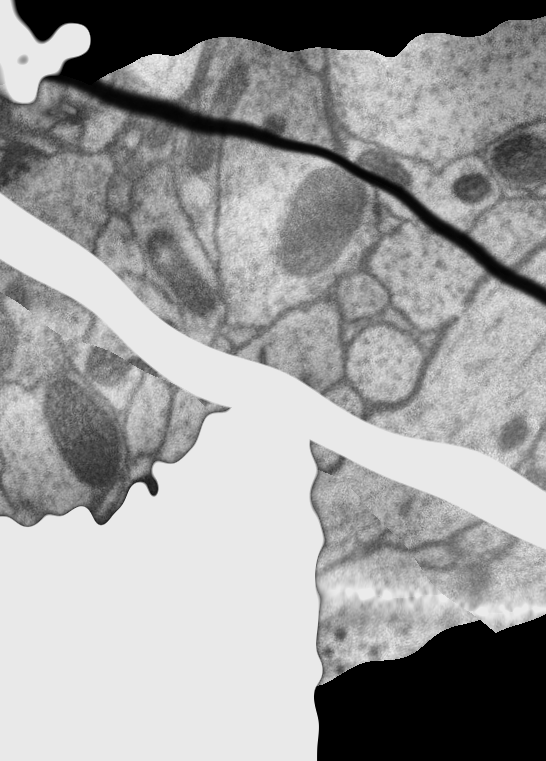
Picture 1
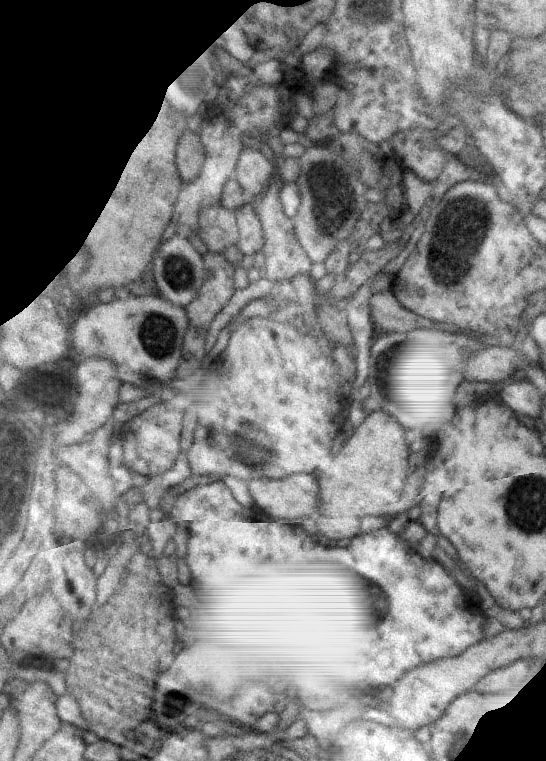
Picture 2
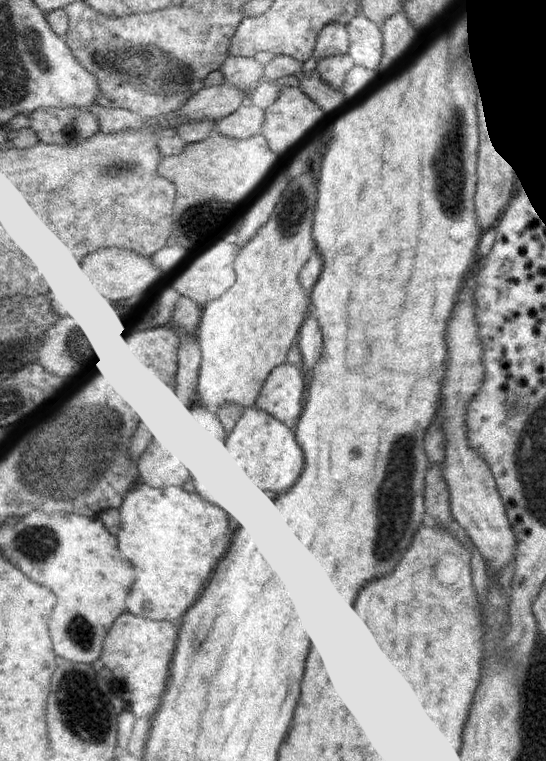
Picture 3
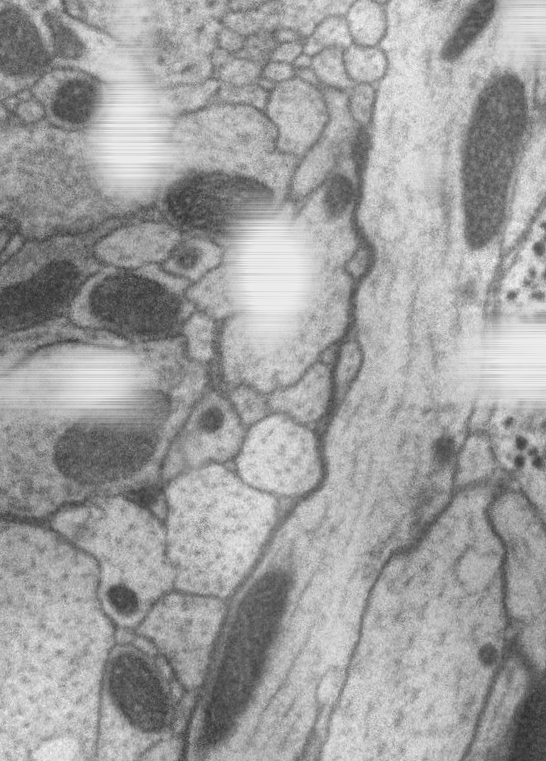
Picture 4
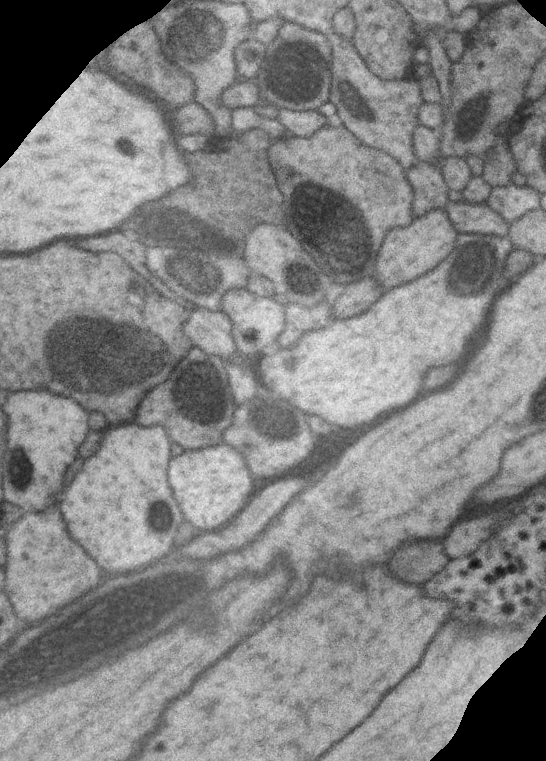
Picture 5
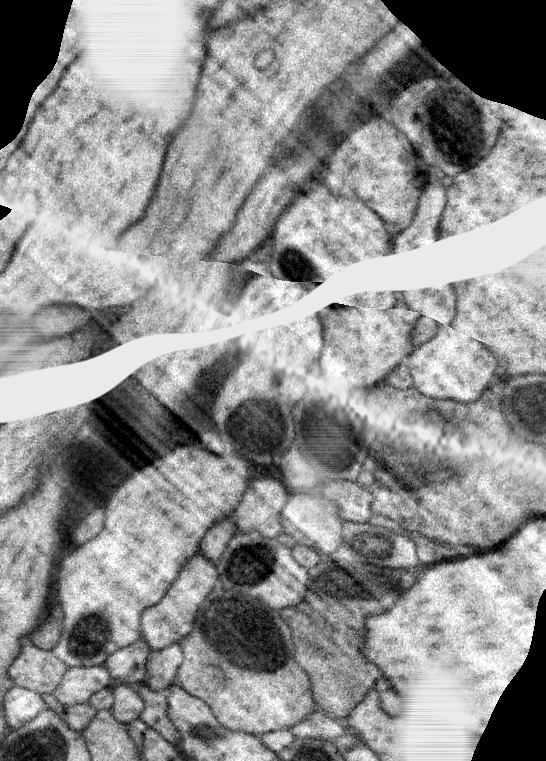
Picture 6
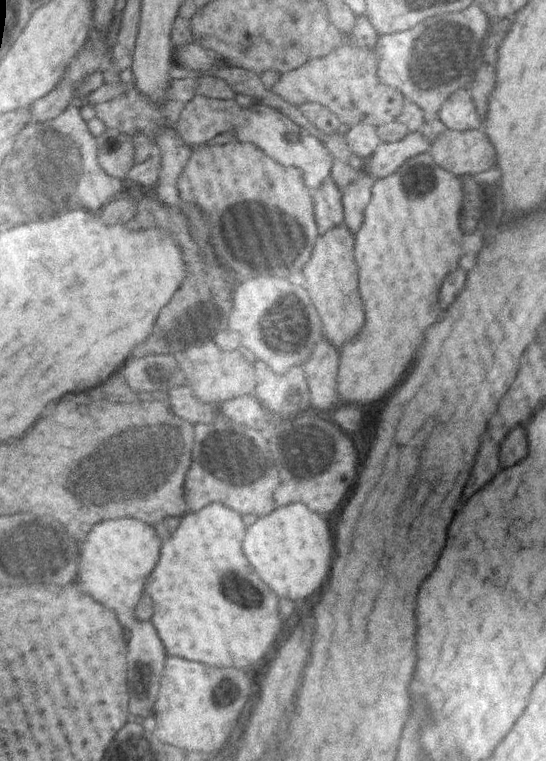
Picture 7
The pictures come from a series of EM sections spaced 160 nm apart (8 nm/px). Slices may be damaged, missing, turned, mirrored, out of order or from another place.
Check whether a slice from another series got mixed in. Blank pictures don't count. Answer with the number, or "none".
2

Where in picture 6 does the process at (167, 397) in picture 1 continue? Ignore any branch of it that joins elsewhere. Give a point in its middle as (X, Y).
(308, 518)

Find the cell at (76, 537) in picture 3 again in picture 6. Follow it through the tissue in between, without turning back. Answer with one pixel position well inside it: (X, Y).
(453, 365)

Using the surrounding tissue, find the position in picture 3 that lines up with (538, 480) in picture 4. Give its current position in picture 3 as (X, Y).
(513, 481)

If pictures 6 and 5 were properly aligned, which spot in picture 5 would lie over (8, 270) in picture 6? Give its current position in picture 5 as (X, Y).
(466, 599)

